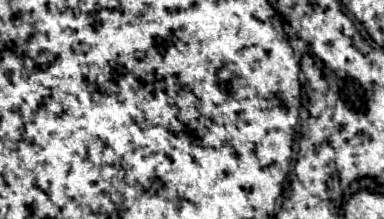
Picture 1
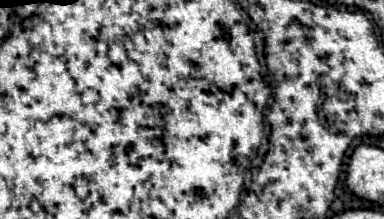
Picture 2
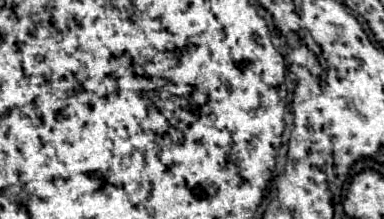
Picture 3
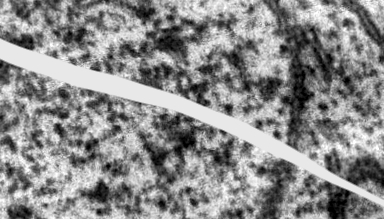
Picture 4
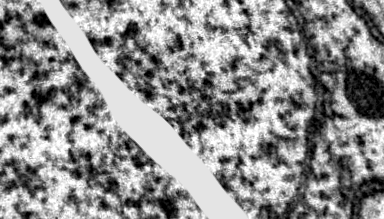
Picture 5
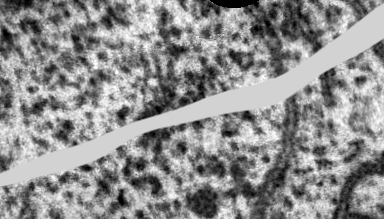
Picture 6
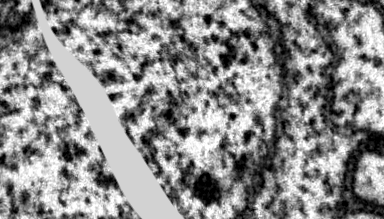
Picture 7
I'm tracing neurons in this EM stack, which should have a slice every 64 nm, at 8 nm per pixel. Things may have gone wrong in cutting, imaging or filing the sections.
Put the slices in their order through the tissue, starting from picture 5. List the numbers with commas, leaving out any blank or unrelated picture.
5, 1, 4, 3, 6, 7, 2

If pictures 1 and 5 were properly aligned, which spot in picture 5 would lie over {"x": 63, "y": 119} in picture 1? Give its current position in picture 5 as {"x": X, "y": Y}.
{"x": 51, "y": 128}

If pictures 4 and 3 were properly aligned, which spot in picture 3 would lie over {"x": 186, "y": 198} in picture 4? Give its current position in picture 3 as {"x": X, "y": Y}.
{"x": 189, "y": 190}

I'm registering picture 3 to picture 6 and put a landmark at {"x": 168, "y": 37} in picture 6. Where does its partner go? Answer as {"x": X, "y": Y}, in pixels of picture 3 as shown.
{"x": 170, "y": 41}

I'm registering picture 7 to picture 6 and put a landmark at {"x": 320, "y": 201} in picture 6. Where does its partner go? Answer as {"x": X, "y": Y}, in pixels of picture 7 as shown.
{"x": 323, "y": 193}

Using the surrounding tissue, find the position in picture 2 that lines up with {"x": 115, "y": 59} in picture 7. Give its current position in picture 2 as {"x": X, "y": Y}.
{"x": 105, "y": 65}

